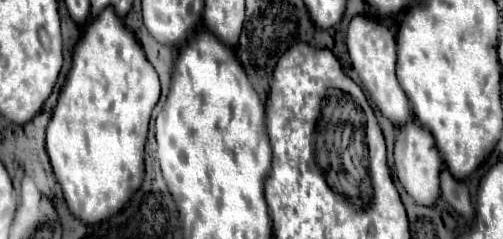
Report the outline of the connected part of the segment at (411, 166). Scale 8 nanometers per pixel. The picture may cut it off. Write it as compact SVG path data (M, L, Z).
M418 120L400 128L396 136L396 144L394 144L394 166L396 166L396 176L400 184L416 200L416 204L422 204L422 206L436 204L436 200L440 198L438 176L442 170L442 160L436 150L432 134L428 134L428 130L424 130L424 126L418 124Z

